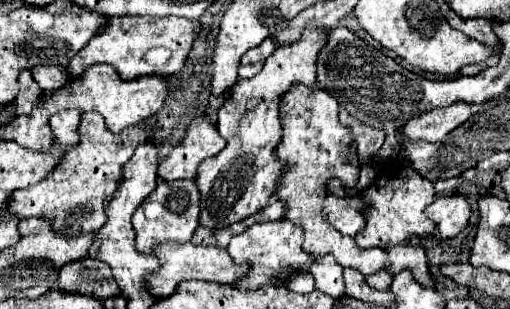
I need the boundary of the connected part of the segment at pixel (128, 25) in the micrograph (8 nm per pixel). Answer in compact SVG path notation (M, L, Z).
M127 16L109 18L103 30L99 30L65 66L69 80L75 82L93 64L111 64L123 80L135 80L139 76L171 76L181 70L193 40L197 38L201 24L187 18L151 18L151 16Z

